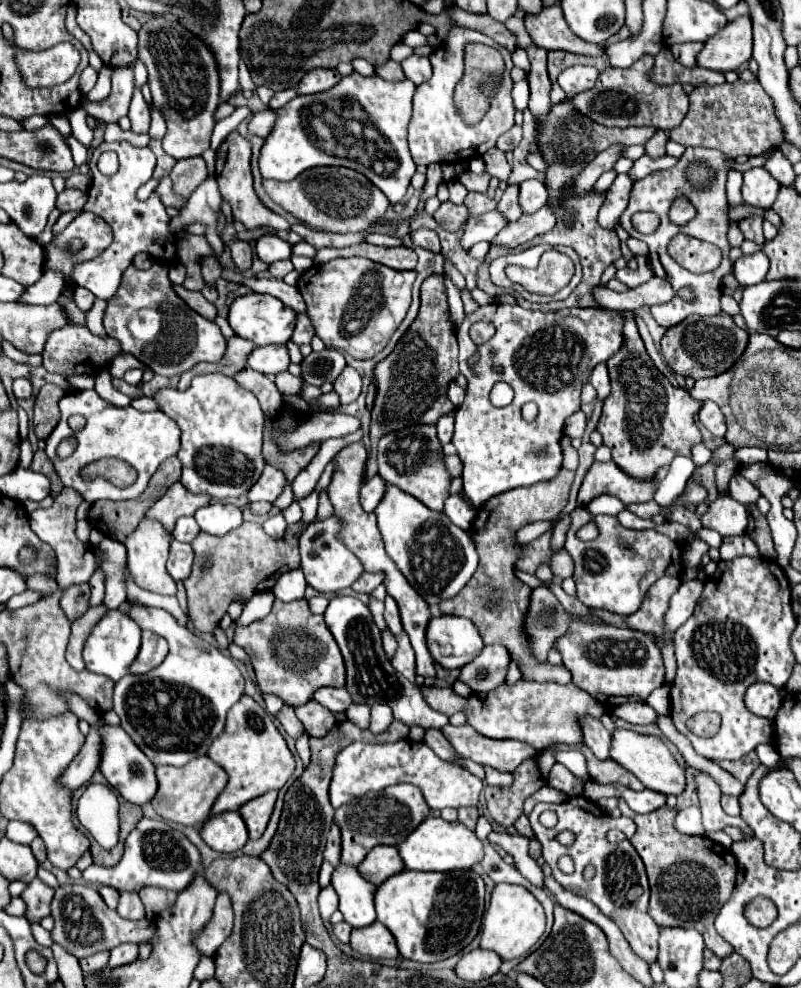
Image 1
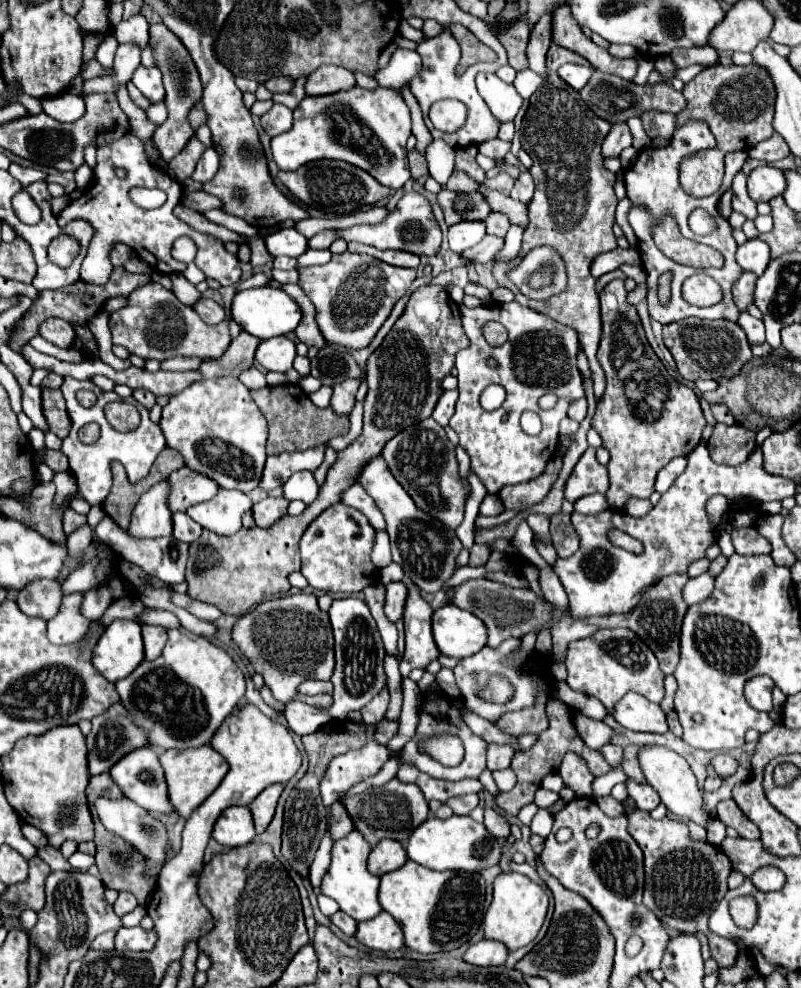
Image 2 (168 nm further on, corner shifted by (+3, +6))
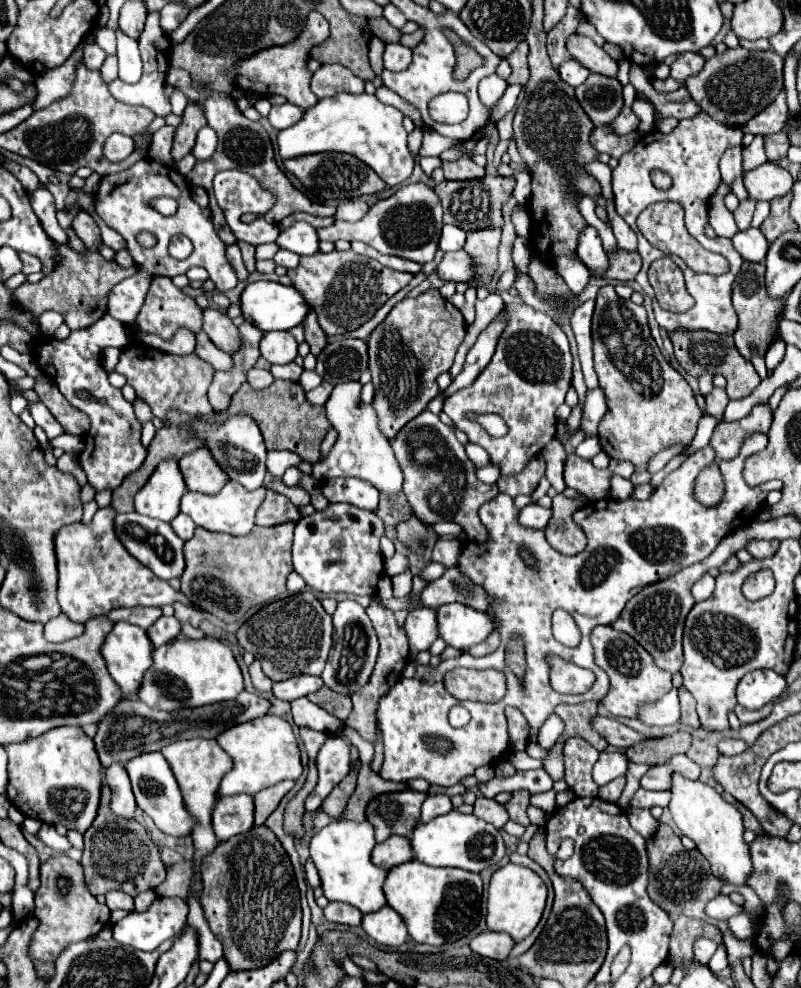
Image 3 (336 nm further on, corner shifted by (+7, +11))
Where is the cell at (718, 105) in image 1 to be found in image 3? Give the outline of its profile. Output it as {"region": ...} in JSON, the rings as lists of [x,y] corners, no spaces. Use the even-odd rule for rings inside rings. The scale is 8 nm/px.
{"region":[[[730,48],[724,54],[704,62],[700,74],[686,80],[686,90],[694,102],[716,122],[732,128],[742,128],[750,118],[760,114],[784,88],[782,58],[774,50],[750,52],[746,48]]]}

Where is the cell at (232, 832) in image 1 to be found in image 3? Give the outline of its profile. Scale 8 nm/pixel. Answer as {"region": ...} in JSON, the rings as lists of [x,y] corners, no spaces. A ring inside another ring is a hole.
{"region":[[[224,796],[216,802],[212,812],[212,828],[220,842],[226,842],[238,834],[244,834],[254,824],[252,796]]]}

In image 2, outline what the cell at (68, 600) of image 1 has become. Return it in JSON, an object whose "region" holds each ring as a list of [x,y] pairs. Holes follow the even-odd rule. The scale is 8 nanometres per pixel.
{"region":[[[80,593],[64,595],[58,615],[48,621],[48,639],[50,639],[50,643],[70,645],[70,643],[80,641],[86,635],[90,621],[80,615],[80,611],[78,611],[80,603],[82,603]]]}

